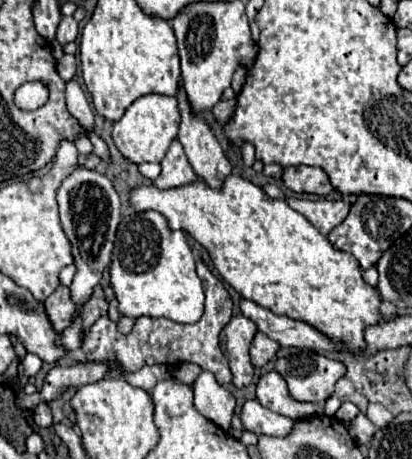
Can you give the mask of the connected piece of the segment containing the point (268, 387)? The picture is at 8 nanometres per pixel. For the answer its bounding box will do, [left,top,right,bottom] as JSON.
[257,371,321,419]

